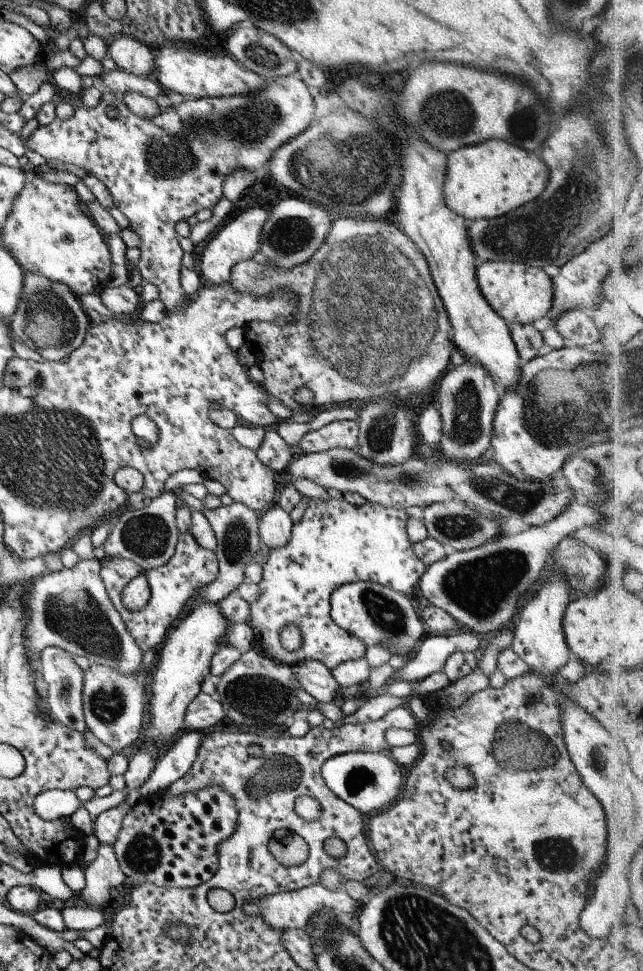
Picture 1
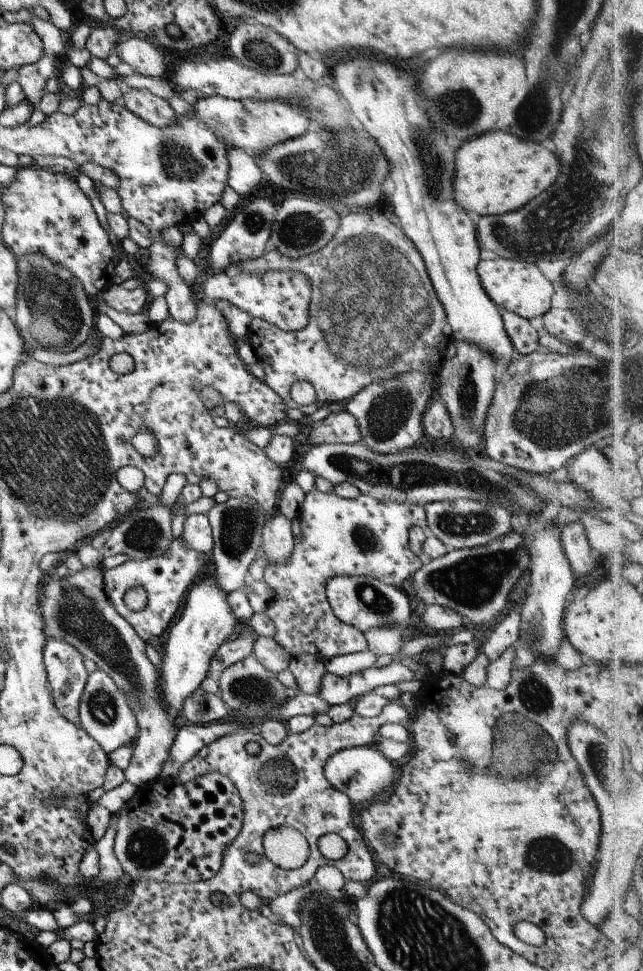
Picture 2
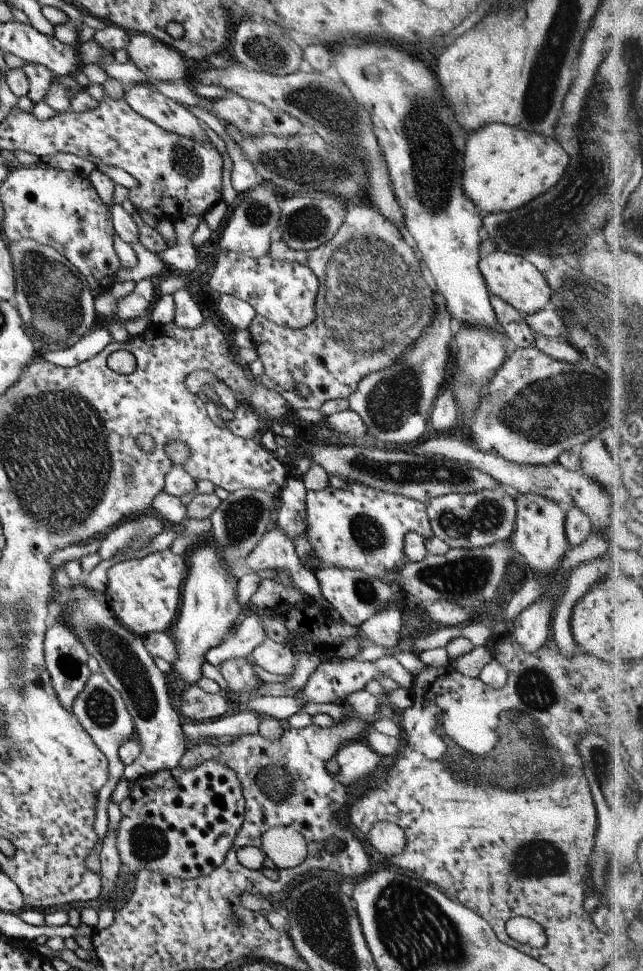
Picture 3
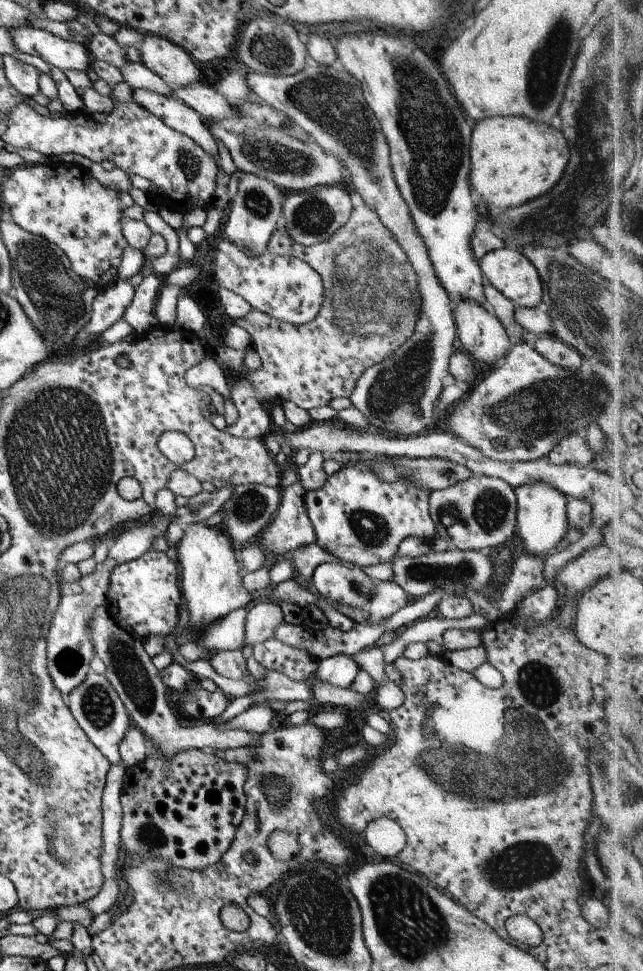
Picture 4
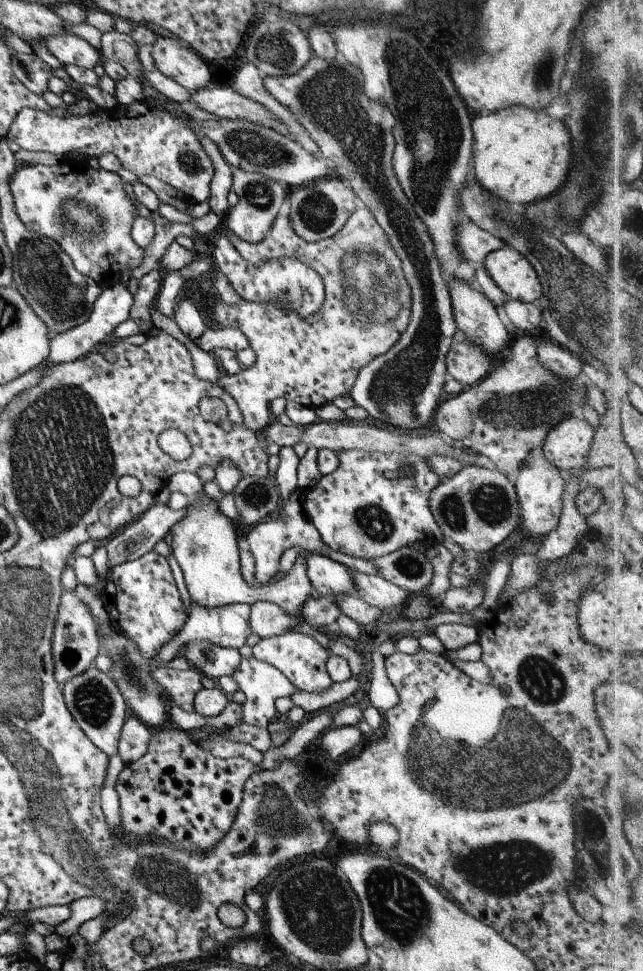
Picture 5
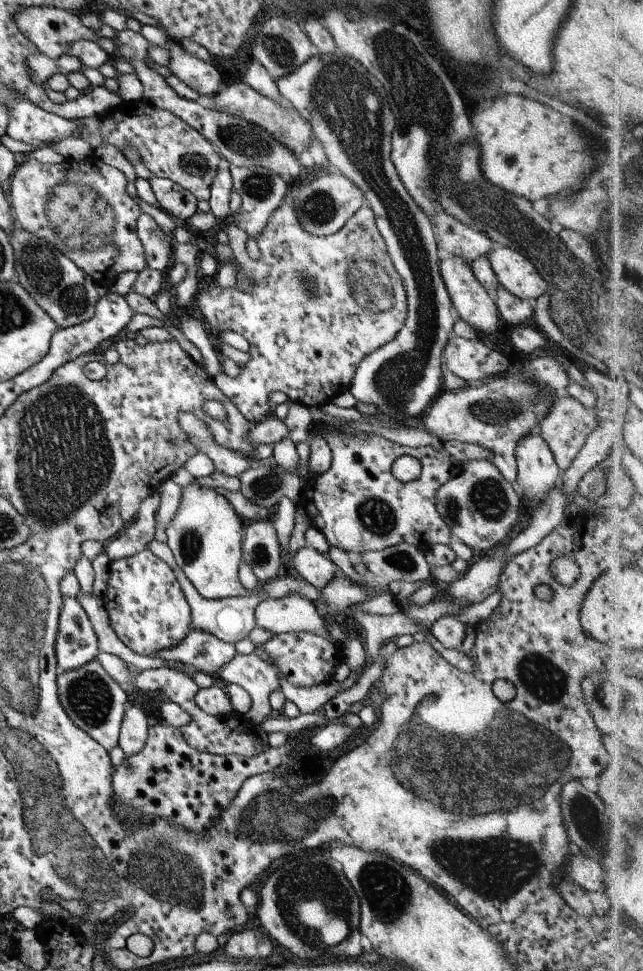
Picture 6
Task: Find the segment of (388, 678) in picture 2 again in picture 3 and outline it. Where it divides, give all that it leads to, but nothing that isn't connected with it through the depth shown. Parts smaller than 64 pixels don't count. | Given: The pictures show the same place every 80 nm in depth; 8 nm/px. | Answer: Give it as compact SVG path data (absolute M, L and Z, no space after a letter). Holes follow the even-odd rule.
M359 656L350 659L332 659L322 661L310 674L308 681L294 694L295 697L312 703L339 703L344 702L347 696L356 696L358 690L363 689L366 682L376 680L377 677L389 677L399 687L408 689L411 686L412 676L399 662L389 656L381 657L373 662L364 661Z

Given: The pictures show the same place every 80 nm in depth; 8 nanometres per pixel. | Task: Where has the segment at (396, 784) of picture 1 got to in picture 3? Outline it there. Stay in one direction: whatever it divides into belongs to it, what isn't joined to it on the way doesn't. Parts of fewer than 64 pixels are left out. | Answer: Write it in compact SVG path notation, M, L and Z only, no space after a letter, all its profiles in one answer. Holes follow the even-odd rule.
M349 741L349 744L338 748L334 757L338 766L338 773L334 778L345 788L349 784L355 784L357 780L369 778L381 764L380 756L363 742Z

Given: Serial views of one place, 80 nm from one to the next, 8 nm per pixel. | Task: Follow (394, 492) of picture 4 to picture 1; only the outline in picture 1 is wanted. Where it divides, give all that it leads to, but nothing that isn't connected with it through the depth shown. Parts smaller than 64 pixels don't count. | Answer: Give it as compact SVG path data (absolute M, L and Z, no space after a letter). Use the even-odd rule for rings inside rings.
M307 498L308 503L301 520L292 524L287 544L281 548L269 549L266 562L262 566L262 577L257 584L261 595L257 602L249 605L250 620L247 624L254 630L255 645L259 652L279 664L290 665L295 661L311 659L322 662L329 670L344 660L363 657L366 644L355 635L340 629L330 617L328 603L331 591L340 584L355 581L373 581L389 587L409 597L416 593L416 584L424 573L424 564L415 556L409 542L405 525L408 514L405 509L384 507L371 501L351 505L342 498ZM287 625L295 625L300 630L302 645L294 651L285 650L280 643L279 633Z

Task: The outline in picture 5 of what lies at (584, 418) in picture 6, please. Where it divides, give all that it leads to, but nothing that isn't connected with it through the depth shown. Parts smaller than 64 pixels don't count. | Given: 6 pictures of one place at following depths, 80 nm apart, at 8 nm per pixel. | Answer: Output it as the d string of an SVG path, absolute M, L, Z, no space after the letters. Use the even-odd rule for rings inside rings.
M567 413L566 419L561 419L554 427L551 427L545 438L543 439L542 445L539 448L539 452L545 457L553 466L556 466L561 474L565 475L568 471L585 466L584 458L588 451L592 434L594 430L592 426L583 418L581 415L573 413Z

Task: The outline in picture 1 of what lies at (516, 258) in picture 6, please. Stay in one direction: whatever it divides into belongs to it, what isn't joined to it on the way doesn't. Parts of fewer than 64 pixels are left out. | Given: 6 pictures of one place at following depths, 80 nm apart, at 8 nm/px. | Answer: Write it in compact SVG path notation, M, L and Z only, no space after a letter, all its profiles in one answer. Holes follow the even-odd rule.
M483 261L475 270L476 283L491 310L495 311L509 326L513 323L531 324L542 316L548 316L554 296L552 282L542 268L525 266L520 262L511 261Z

